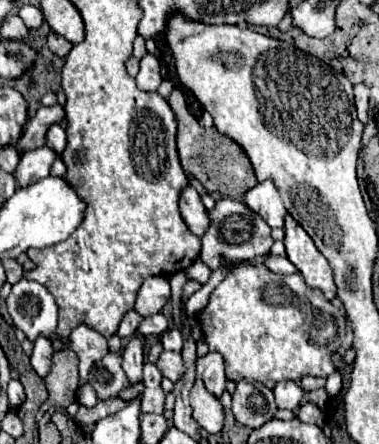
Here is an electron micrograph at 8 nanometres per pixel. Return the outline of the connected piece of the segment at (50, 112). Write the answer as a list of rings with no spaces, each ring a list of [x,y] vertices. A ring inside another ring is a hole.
[[[52,105],[52,107],[40,107],[38,113],[26,123],[24,133],[20,137],[20,141],[16,143],[16,149],[20,153],[30,151],[30,149],[38,149],[46,143],[46,131],[54,125],[60,123],[64,119],[64,107],[62,105]]]

